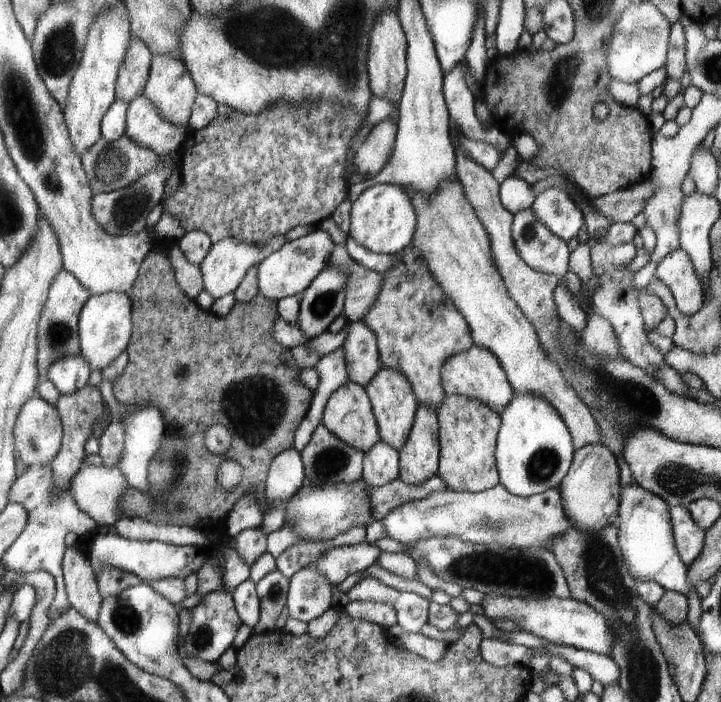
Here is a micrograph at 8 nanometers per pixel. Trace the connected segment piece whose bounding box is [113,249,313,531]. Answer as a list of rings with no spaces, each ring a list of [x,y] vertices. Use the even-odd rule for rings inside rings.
[[[152,249],[151,252],[144,258],[142,265],[139,269],[138,277],[135,284],[127,292],[127,296],[132,302],[132,335],[127,345],[129,352],[129,362],[124,370],[122,376],[116,380],[113,384],[113,394],[118,403],[122,405],[129,405],[130,407],[136,407],[137,405],[143,405],[144,407],[153,410],[156,408],[161,413],[161,418],[164,423],[165,434],[163,435],[160,447],[152,459],[149,461],[147,467],[147,488],[144,494],[149,497],[149,500],[155,505],[153,513],[148,517],[142,517],[145,522],[153,523],[156,525],[177,525],[188,526],[192,529],[208,529],[222,531],[223,525],[227,520],[228,514],[231,514],[232,508],[243,497],[253,495],[259,510],[264,516],[264,512],[269,508],[269,502],[266,499],[266,480],[269,474],[270,466],[272,462],[283,451],[293,449],[295,433],[297,427],[302,423],[302,420],[306,417],[308,410],[311,406],[313,398],[313,392],[308,388],[300,385],[298,369],[292,369],[288,367],[282,360],[281,356],[286,349],[281,348],[272,338],[271,331],[275,321],[278,318],[276,311],[277,302],[274,300],[264,299],[262,296],[255,297],[255,300],[248,303],[238,303],[232,308],[232,311],[224,317],[216,317],[211,313],[205,312],[197,306],[194,300],[188,298],[188,296],[180,288],[175,278],[175,271],[170,265],[170,261],[167,256],[167,252],[162,249]],[[221,424],[226,426],[232,434],[232,446],[223,455],[212,454],[205,446],[205,432],[208,427]],[[224,460],[234,460],[238,462],[243,469],[242,482],[238,484],[232,490],[224,490],[218,482],[216,482],[216,472],[218,472],[218,466],[222,464]]]

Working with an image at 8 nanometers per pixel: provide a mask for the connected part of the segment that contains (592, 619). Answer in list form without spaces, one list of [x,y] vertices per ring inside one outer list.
[[[485,595],[485,600],[482,602],[482,608],[484,608],[485,616],[492,622],[497,619],[513,620],[516,624],[522,626],[522,631],[531,633],[536,637],[548,640],[554,645],[567,645],[573,648],[585,649],[600,655],[610,657],[612,655],[612,648],[615,644],[615,636],[611,630],[609,621],[600,612],[596,612],[594,608],[591,608],[588,604],[577,602],[570,599],[558,599],[553,597],[552,599],[512,599],[511,597],[495,595]]]

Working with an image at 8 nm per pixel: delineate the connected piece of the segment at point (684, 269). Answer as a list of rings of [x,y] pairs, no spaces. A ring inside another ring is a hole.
[[[674,250],[662,258],[655,269],[655,276],[670,289],[681,314],[690,317],[702,309],[705,294],[684,250]]]

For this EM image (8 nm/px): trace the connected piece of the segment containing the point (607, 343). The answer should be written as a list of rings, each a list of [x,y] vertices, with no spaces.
[[[587,312],[587,326],[579,336],[583,344],[597,355],[607,355],[608,357],[620,355],[620,350],[609,322],[599,318],[599,315],[592,315]]]

